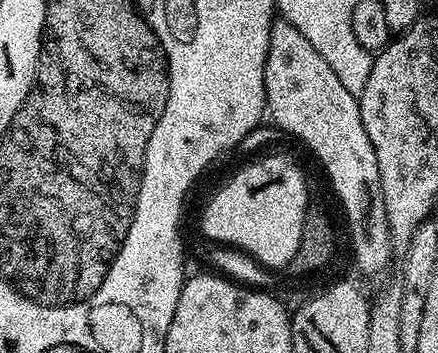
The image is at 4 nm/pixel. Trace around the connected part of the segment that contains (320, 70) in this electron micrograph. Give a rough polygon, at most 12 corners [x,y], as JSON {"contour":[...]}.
{"contour":[[278,18],[268,118],[321,162],[365,275],[393,259],[358,96]]}

